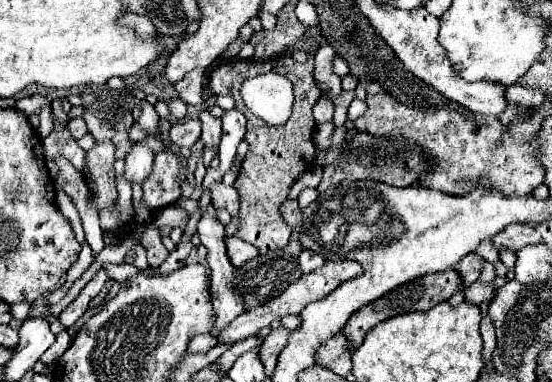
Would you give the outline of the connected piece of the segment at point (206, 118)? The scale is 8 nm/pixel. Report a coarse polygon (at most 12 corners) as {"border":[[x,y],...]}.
{"border":[[207,110],[199,114],[203,144],[217,146],[221,140],[221,118]]}

